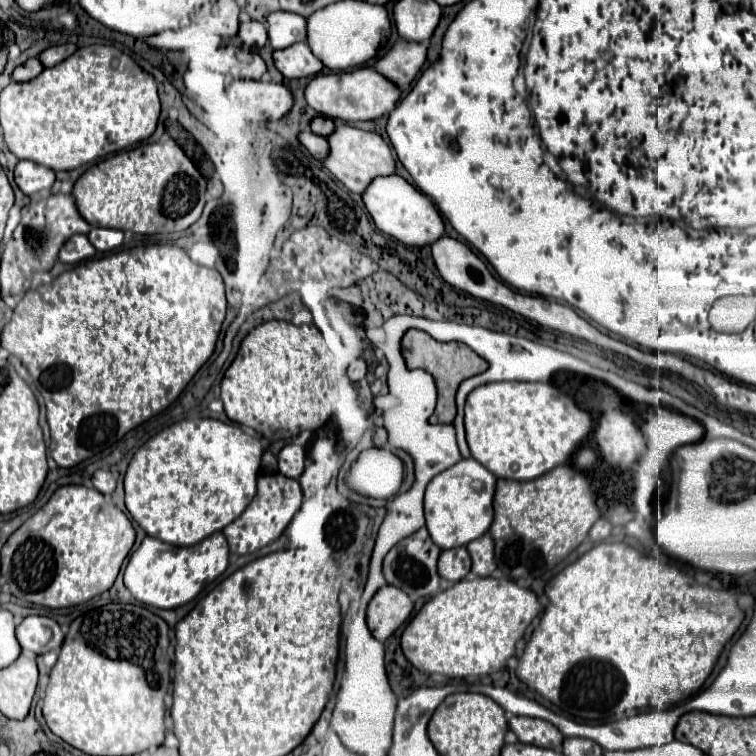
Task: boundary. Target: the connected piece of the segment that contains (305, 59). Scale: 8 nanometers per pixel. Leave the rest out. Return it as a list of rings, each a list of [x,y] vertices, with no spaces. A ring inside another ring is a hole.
[[[297,42],[295,46],[275,50],[273,52],[275,68],[285,78],[303,78],[303,76],[315,76],[323,70],[323,64],[319,58],[313,56],[311,48],[305,42]]]

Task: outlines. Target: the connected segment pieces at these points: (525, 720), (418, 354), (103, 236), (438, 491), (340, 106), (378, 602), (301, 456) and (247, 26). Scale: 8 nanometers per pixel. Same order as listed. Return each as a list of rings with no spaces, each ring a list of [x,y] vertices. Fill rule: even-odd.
[[[509,716],[509,728],[517,734],[519,742],[523,744],[535,744],[541,748],[551,748],[555,752],[561,752],[563,734],[545,720],[529,716]]]
[[[409,330],[405,332],[403,340],[401,340],[401,352],[405,358],[407,368],[421,368],[425,372],[429,372],[435,378],[437,384],[437,408],[435,408],[435,418],[439,424],[451,424],[457,410],[455,410],[455,392],[459,388],[459,384],[465,378],[471,378],[475,374],[481,374],[483,370],[487,370],[487,362],[483,358],[479,358],[469,346],[461,344],[461,342],[437,342],[433,340],[429,334],[425,334],[423,330]]]
[[[91,228],[87,238],[99,252],[111,252],[117,246],[121,246],[123,232],[113,230],[113,228]]]
[[[475,458],[457,462],[453,468],[437,474],[425,490],[425,526],[431,540],[441,548],[465,546],[489,530],[493,520],[493,492],[495,476],[483,468]]]
[[[363,66],[355,68],[351,72],[339,72],[339,74],[317,74],[307,86],[305,86],[305,100],[307,104],[327,116],[327,118],[339,118],[345,122],[357,122],[357,120],[375,120],[385,112],[391,112],[399,100],[401,92],[395,84],[391,84],[387,78],[377,74],[375,70]]]
[[[383,586],[367,606],[367,626],[371,634],[385,642],[413,612],[413,602],[397,586]]]
[[[287,444],[279,452],[279,472],[289,478],[299,478],[303,472],[303,462],[305,462],[305,450],[303,446]]]
[[[257,20],[241,22],[237,36],[241,38],[241,42],[243,42],[245,46],[261,48],[261,46],[265,46],[265,42],[267,42],[267,28],[265,28],[263,22],[257,22]]]

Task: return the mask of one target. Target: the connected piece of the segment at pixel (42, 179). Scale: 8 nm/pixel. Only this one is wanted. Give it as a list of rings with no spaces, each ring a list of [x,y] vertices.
[[[21,160],[15,168],[15,184],[25,196],[33,196],[37,192],[51,190],[53,182],[55,182],[55,172],[35,162]]]

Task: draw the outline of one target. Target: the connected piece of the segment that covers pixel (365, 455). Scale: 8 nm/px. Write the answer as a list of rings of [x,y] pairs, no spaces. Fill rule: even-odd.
[[[369,448],[359,454],[345,474],[345,484],[367,498],[391,498],[403,482],[403,462],[389,450]]]

